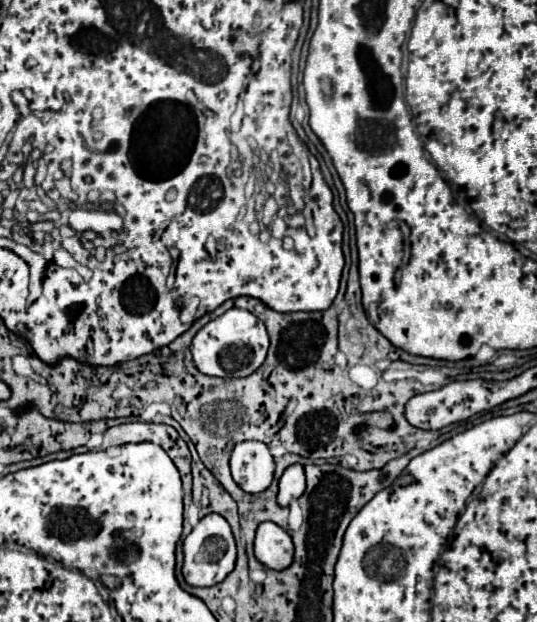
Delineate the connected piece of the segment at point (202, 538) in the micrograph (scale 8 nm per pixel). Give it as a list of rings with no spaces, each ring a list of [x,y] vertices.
[[[207,514],[199,520],[199,524],[191,530],[191,534],[183,542],[185,562],[183,562],[183,576],[191,586],[215,586],[227,578],[229,572],[235,568],[235,540],[231,528],[223,516]]]

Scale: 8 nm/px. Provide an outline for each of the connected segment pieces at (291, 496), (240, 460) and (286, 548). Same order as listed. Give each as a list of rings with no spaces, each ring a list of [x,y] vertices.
[[[291,464],[281,480],[279,480],[279,494],[277,494],[277,502],[287,508],[293,500],[301,498],[301,494],[305,492],[305,472],[301,464]]]
[[[239,442],[231,454],[231,474],[237,486],[249,494],[269,488],[275,472],[273,456],[263,442]]]
[[[261,522],[255,534],[255,556],[273,570],[285,570],[293,562],[291,536],[275,522]]]

